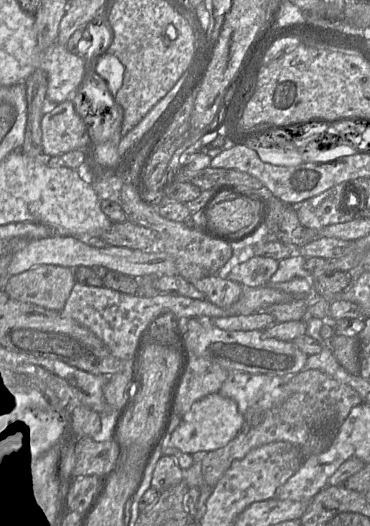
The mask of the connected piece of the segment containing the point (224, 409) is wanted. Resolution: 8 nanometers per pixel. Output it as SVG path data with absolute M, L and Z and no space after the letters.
M220 392L211 393L197 400L181 417L178 426L168 433L169 446L188 454L210 452L224 447L242 430L245 417L238 410L237 403Z

